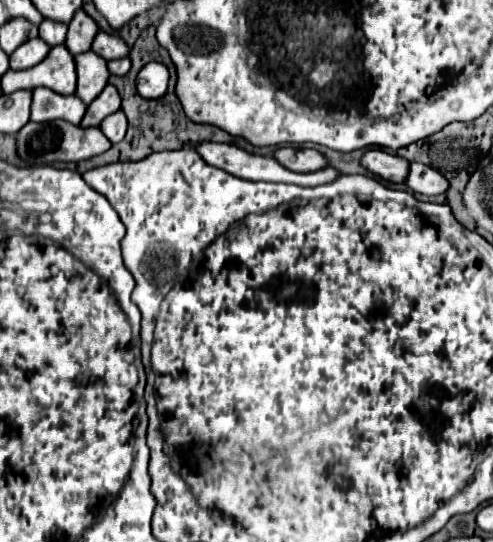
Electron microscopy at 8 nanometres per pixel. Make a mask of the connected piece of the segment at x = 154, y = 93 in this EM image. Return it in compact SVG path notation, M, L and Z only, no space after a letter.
M160 62L146 64L138 74L138 92L144 98L160 98L168 88L168 68Z

